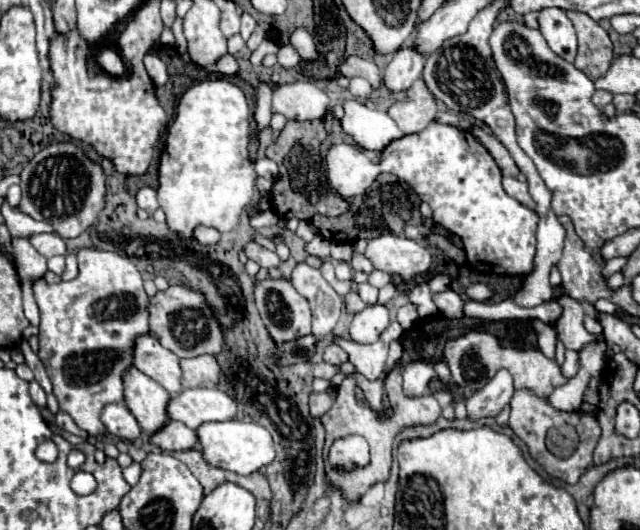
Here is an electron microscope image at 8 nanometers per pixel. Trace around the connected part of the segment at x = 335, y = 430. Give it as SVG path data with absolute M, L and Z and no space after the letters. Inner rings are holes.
M398 363L388 375L386 375L386 395L388 395L388 403L390 403L390 411L386 413L376 413L374 409L370 409L368 405L360 405L356 401L356 395L352 393L352 381L346 379L340 389L338 389L338 397L336 397L336 405L332 407L332 411L322 415L322 423L326 427L326 459L328 459L328 447L336 441L336 439L344 439L348 435L362 435L368 445L370 445L370 463L368 467L358 467L356 471L336 471L334 467L326 469L328 479L332 481L332 485L340 487L344 497L350 501L356 501L364 495L364 491L378 483L378 481L386 481L390 475L390 465L392 465L392 441L396 437L396 433L404 427L404 425L412 425L412 423L434 423L440 417L440 405L434 399L434 395L422 395L422 397L406 397L402 391L402 365Z

